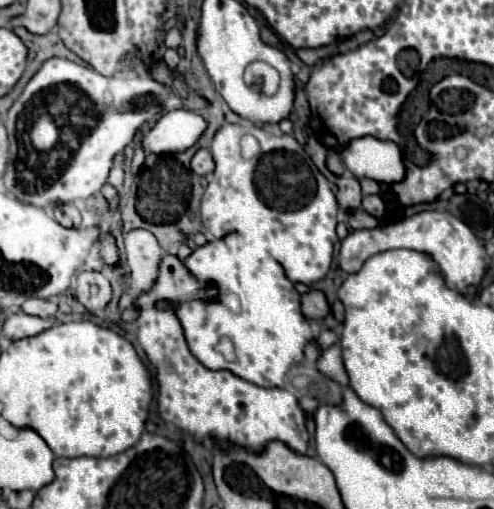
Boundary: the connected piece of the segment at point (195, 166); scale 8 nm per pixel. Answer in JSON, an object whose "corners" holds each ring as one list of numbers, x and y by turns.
{"corners":[[200,148,194,158,192,158,192,170,200,176,210,176,214,172,214,158,210,154,210,150]]}

